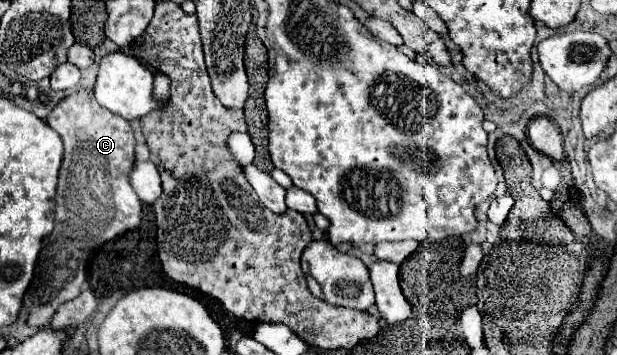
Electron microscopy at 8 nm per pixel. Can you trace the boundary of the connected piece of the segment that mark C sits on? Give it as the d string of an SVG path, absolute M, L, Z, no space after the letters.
M86 88L68 94L46 122L64 142L64 160L56 192L56 228L44 240L36 276L24 296L30 326L48 326L58 306L82 292L86 260L94 248L138 228L142 220L142 202L128 180L136 146L130 122L98 106Z

